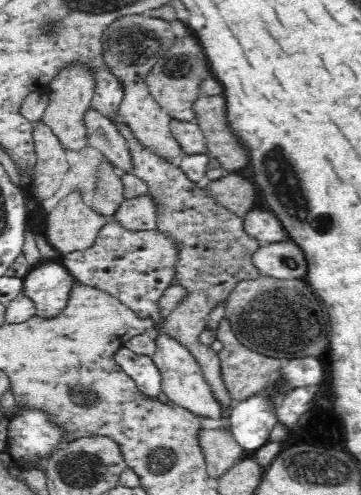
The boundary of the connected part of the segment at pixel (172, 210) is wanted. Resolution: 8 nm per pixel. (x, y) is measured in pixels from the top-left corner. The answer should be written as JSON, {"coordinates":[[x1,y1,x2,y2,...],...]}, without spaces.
{"coordinates":[[119,116,110,120,126,140,126,147,132,159,131,172,145,181,149,193,158,204,157,229,170,237,174,236,179,245,175,277,189,294,178,308,167,313,163,331,170,337,175,337,191,351,199,363,204,380,211,388,213,398,222,406,222,418,228,419,232,398,222,378,220,355,210,344,200,341,200,334,207,328,211,310,220,304,220,301,225,301,240,281,253,280,262,275,252,261,252,253,262,243,246,233,242,216,237,216,222,206,207,188,200,188,177,164,160,158,142,145,128,124,121,121]]}

